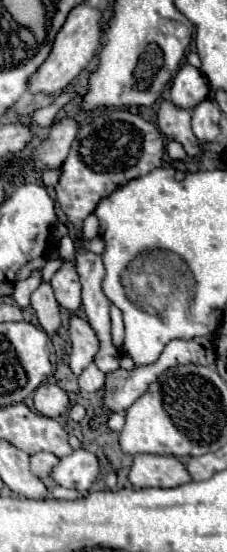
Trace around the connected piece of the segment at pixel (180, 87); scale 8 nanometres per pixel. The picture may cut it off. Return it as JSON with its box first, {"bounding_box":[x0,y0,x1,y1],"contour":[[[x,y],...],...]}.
{"bounding_box":[171,65,209,111],"contour":[[[183,65],[179,69],[179,73],[175,75],[173,83],[171,83],[171,103],[179,109],[191,111],[195,109],[201,101],[205,101],[209,97],[209,83],[205,79],[205,75],[195,69],[193,65]]]}

